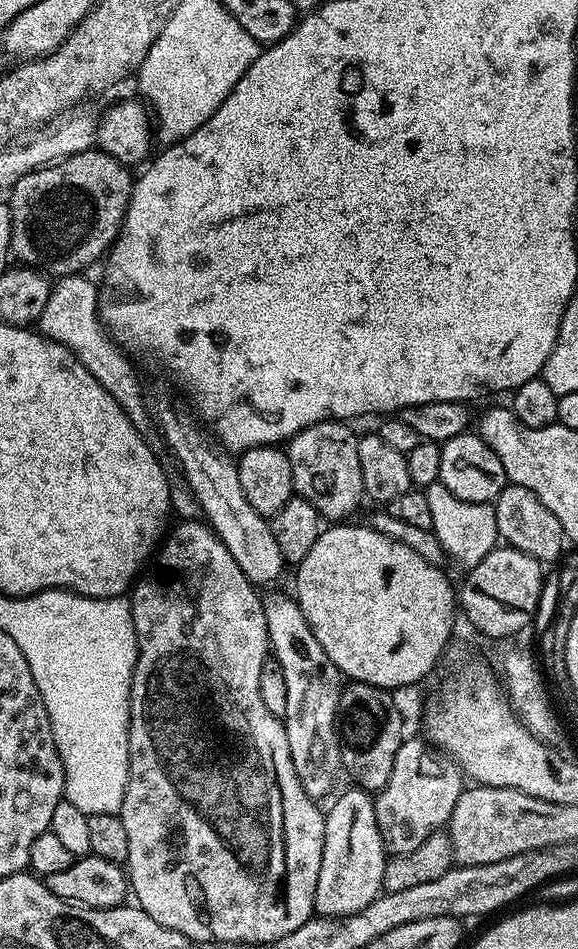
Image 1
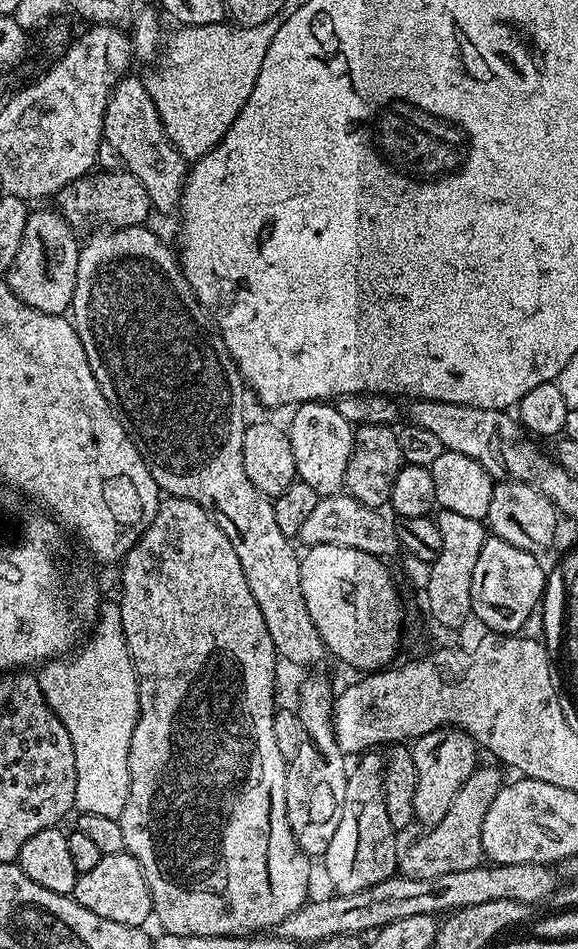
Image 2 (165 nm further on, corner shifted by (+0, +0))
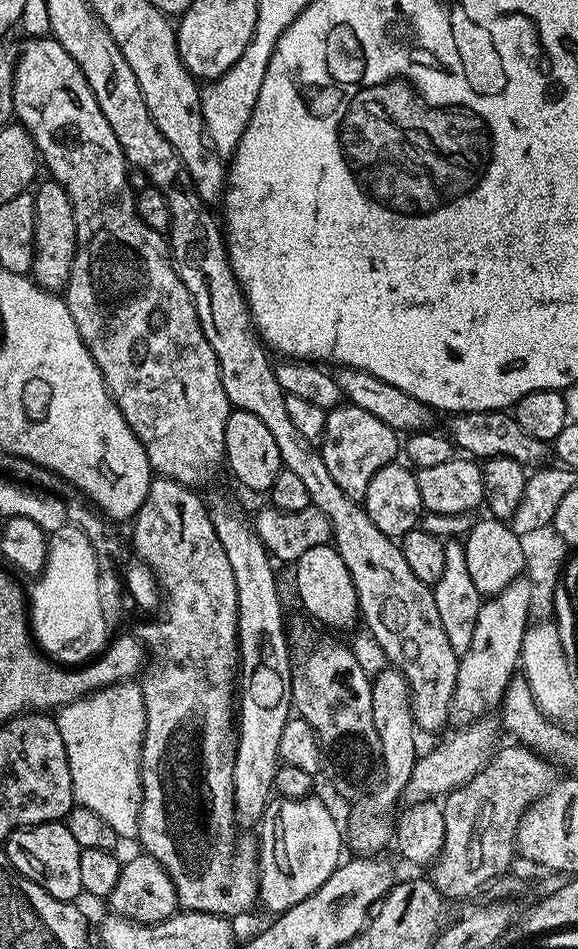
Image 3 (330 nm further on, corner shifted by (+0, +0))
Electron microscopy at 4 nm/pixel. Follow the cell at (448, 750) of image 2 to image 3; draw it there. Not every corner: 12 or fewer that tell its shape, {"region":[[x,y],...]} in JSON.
{"region":[[530,582],[478,610],[459,653],[453,725],[499,705],[530,627]]}

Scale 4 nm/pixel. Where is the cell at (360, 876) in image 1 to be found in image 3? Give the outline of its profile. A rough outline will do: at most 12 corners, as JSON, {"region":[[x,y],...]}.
{"region":[[371,677],[380,783],[351,805],[346,844],[360,858],[389,847],[388,812],[418,759],[406,678]]}

